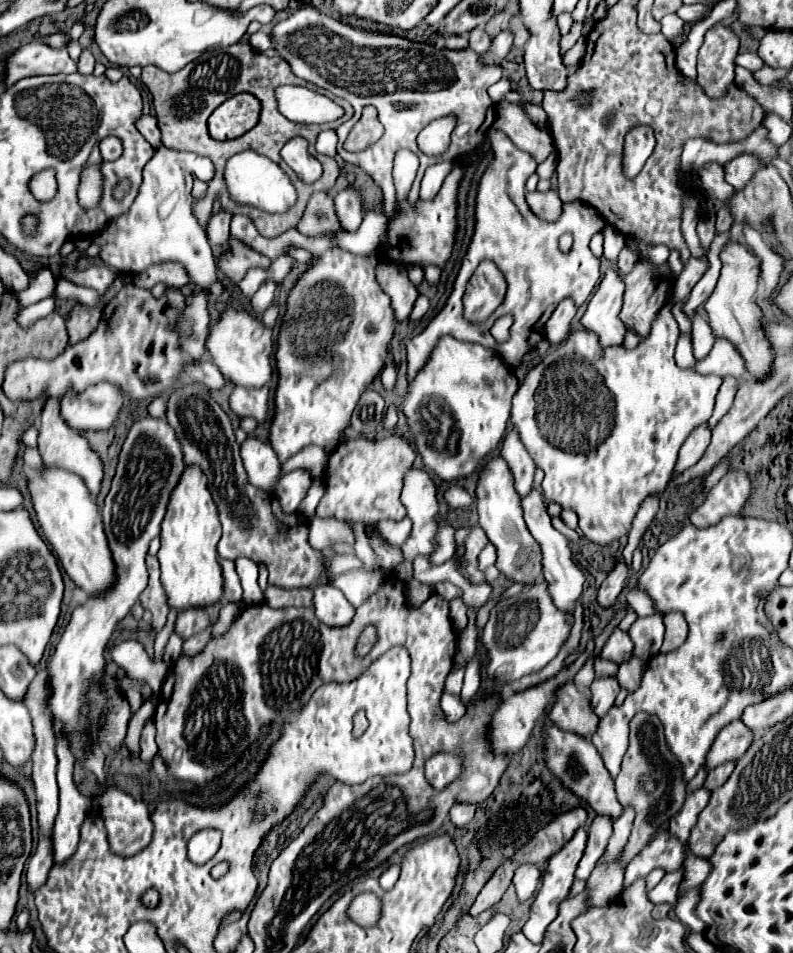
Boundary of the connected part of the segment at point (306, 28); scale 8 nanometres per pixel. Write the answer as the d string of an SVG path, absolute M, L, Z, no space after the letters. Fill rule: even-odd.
M302 7L288 19L274 25L272 43L276 51L286 57L294 75L328 89L330 93L346 99L354 107L352 123L344 123L336 131L338 155L346 163L364 169L380 185L384 193L386 217L394 215L396 195L392 183L392 159L398 149L406 147L420 159L418 175L407 196L408 202L414 203L419 199L420 179L424 171L438 161L454 161L462 155L470 155L472 151L476 151L494 121L494 103L488 97L486 89L502 79L502 67L482 65L478 53L474 53L470 47L452 51L446 47L440 49L432 43L416 43L388 31L364 29L344 23L342 19L320 13L316 7ZM364 105L374 105L378 109L378 117L384 125L384 135L368 149L348 153L344 151L342 143L354 123L360 119L360 107ZM446 115L456 117L452 143L446 153L438 157L428 157L418 149L416 137L430 121Z

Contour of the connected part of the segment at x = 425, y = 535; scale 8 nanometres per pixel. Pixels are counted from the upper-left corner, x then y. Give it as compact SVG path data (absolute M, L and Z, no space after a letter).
M408 469L404 475L404 489L402 489L402 503L408 511L408 517L414 523L414 535L410 535L410 539L402 545L402 553L406 561L412 561L416 555L430 555L434 551L434 535L436 535L436 521L439 514L439 503L437 500L437 489L434 481L430 479L430 475L424 469Z

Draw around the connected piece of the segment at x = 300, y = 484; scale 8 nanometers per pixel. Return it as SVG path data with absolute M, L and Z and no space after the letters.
M292 471L288 475L284 475L276 489L274 495L280 501L280 507L284 513L294 513L298 503L302 501L302 497L306 495L308 487L310 487L310 475L306 471Z

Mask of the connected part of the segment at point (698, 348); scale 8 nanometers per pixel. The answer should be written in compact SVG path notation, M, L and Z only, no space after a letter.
M700 311L692 319L692 353L694 353L694 359L696 361L704 359L710 353L712 345L714 345L712 329L708 327L704 313Z

